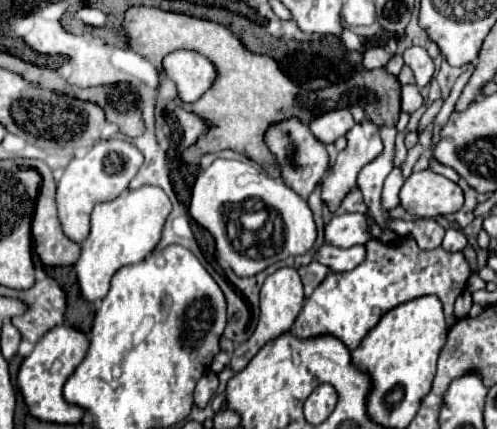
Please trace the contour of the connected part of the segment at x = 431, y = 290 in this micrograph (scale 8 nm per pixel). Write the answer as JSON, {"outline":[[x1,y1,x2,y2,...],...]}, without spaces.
{"outline":[[370,240,366,260,360,266,350,272,330,272,314,294,306,298,292,332,300,338,332,334,354,350,388,310,426,294,436,294,444,304,446,318,452,320,454,302,466,290,468,276,470,266,462,252,452,254,444,248,420,250,410,240,402,246,386,246,380,240]]}

